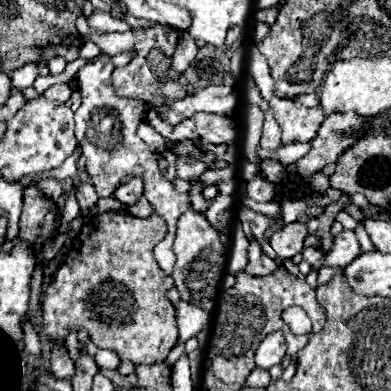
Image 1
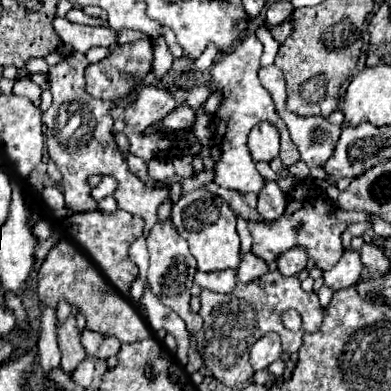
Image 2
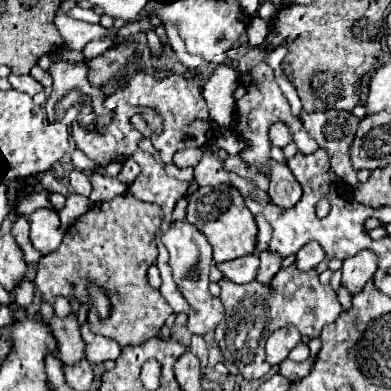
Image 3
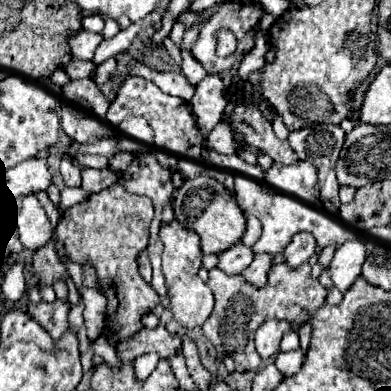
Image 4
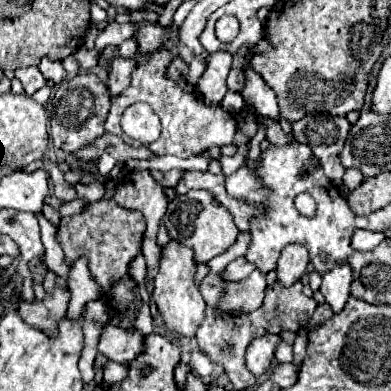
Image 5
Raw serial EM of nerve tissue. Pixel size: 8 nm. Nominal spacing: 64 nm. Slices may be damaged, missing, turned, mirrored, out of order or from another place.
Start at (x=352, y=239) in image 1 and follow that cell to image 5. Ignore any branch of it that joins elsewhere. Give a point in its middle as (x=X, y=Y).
(x=336, y=287)

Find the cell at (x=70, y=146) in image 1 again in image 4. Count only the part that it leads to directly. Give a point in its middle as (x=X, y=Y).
(x=21, y=118)

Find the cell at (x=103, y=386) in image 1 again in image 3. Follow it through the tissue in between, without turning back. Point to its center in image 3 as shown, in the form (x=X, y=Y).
(x=81, y=377)

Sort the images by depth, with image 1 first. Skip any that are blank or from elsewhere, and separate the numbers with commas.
1, 2, 3, 4, 5

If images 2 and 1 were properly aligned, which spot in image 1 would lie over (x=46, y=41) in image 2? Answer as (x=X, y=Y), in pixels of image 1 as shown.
(x=74, y=45)

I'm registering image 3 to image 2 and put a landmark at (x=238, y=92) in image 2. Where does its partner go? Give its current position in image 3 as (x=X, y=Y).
(x=256, y=84)

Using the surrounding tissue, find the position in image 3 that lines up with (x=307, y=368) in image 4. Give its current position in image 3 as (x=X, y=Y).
(x=315, y=376)

